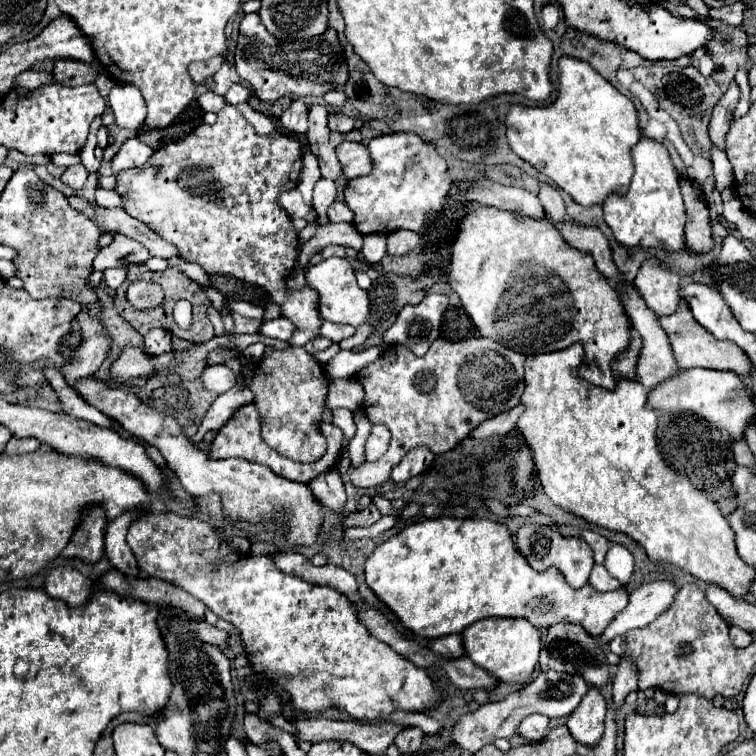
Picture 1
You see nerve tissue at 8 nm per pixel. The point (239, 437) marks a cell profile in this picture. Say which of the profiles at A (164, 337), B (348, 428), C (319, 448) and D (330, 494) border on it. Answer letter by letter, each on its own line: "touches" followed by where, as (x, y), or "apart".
A: apart
B: touches (338, 427)
C: touches (282, 453)
D: touches (320, 473)

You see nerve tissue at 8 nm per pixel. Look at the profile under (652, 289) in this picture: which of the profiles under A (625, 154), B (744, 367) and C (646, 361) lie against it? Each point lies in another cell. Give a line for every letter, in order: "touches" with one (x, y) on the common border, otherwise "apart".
A: apart
B: touches (673, 312)
C: touches (644, 301)

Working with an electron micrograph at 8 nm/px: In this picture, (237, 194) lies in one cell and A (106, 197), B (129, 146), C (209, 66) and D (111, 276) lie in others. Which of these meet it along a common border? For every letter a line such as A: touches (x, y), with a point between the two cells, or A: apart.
A: touches (121, 197)
B: touches (139, 166)
C: apart
D: apart

